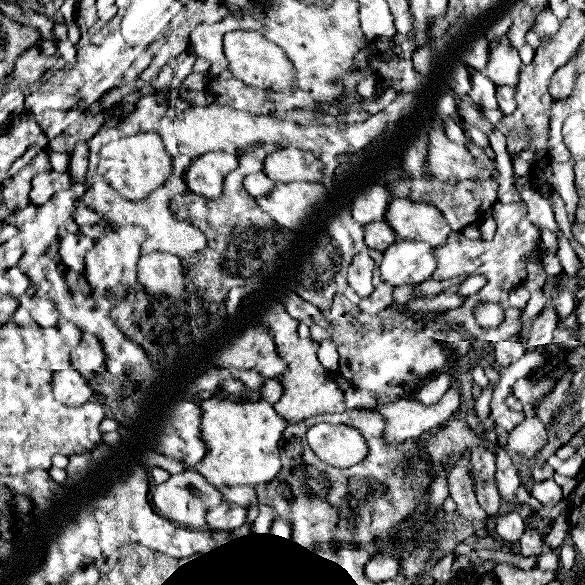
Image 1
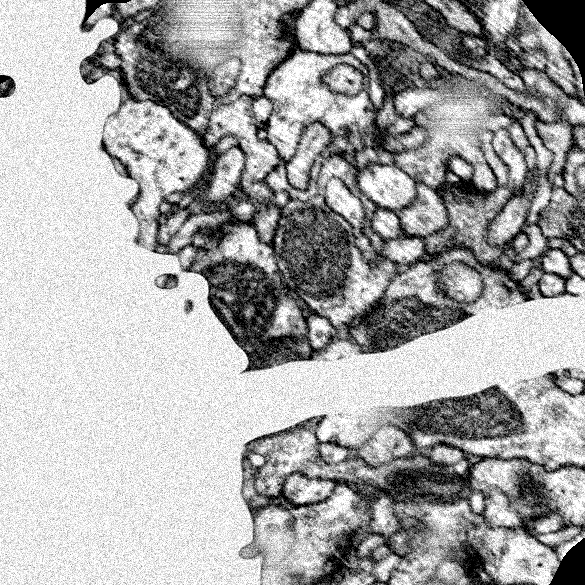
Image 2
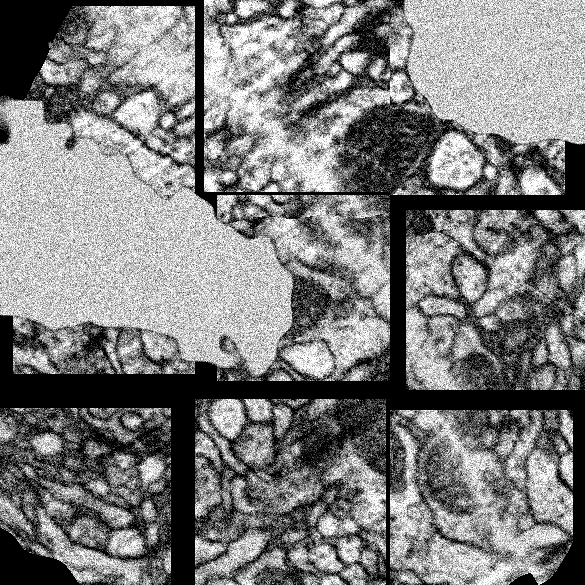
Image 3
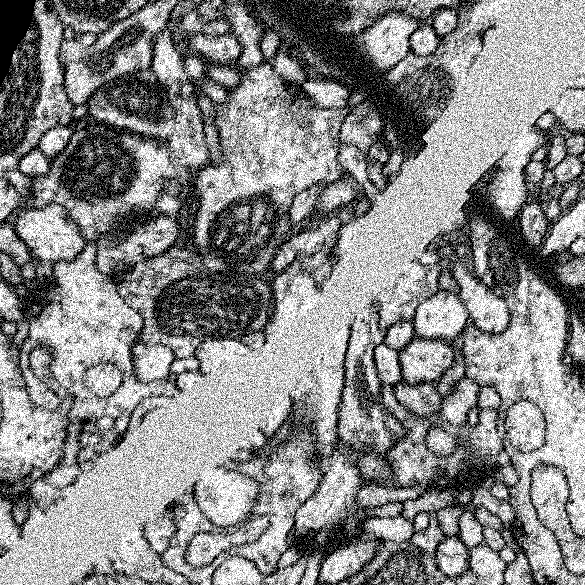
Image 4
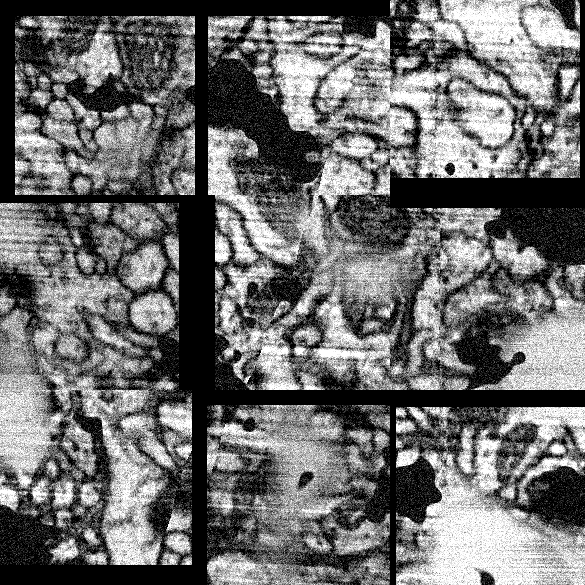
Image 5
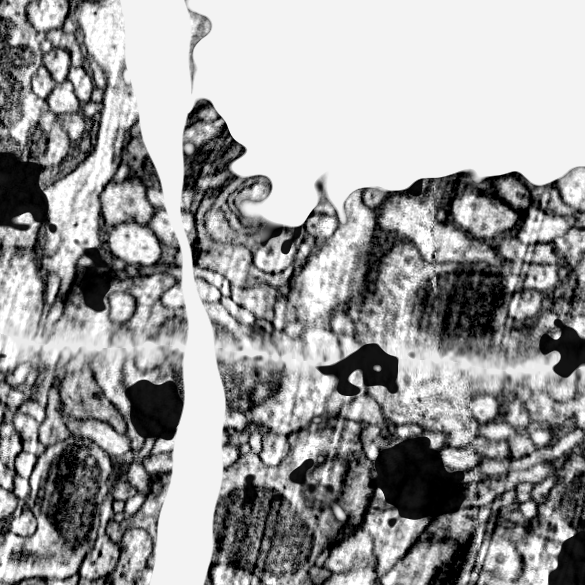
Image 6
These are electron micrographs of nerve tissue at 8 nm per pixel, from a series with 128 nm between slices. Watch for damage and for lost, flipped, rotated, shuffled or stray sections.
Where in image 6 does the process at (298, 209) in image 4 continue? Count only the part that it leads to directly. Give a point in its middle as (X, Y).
(275, 447)

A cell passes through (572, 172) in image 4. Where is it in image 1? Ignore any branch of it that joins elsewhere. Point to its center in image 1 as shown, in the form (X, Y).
(483, 462)

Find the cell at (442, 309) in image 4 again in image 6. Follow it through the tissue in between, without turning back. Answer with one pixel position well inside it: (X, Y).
(133, 243)

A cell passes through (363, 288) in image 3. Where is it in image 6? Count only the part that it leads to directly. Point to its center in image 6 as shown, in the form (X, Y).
(320, 227)

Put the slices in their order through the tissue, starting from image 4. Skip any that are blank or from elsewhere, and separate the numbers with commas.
4, 5, 1, 2, 3, 6

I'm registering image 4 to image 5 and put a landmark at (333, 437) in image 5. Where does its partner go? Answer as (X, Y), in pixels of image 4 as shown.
(316, 94)

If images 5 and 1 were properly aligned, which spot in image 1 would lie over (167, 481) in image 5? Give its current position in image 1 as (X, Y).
(375, 469)

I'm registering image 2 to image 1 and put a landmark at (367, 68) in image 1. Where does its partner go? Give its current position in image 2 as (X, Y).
(503, 492)

